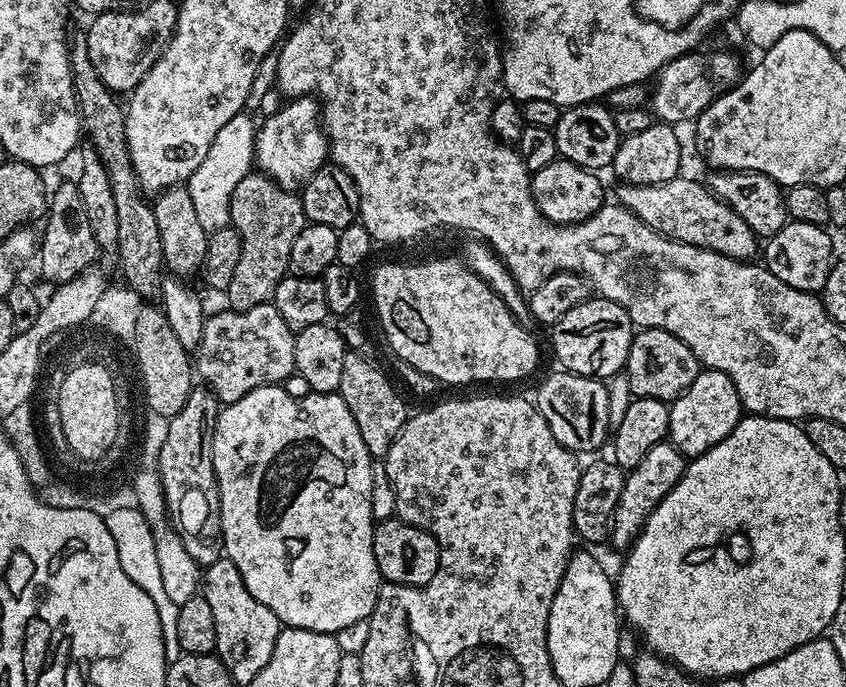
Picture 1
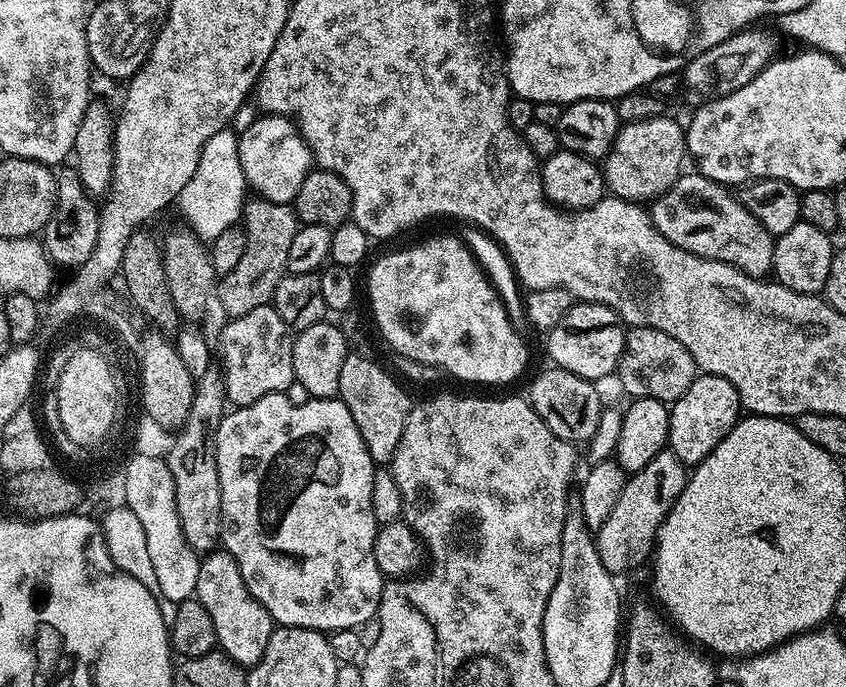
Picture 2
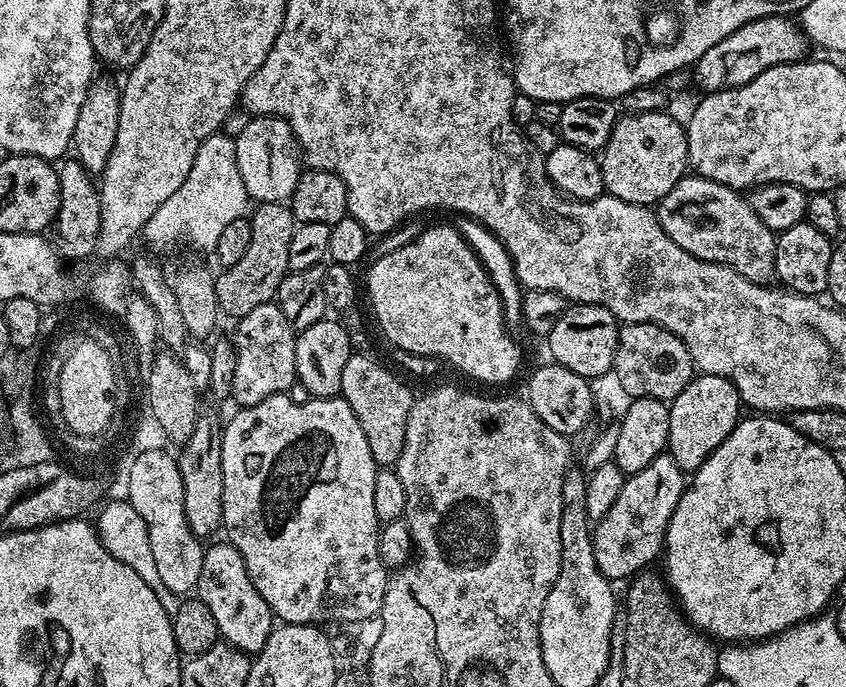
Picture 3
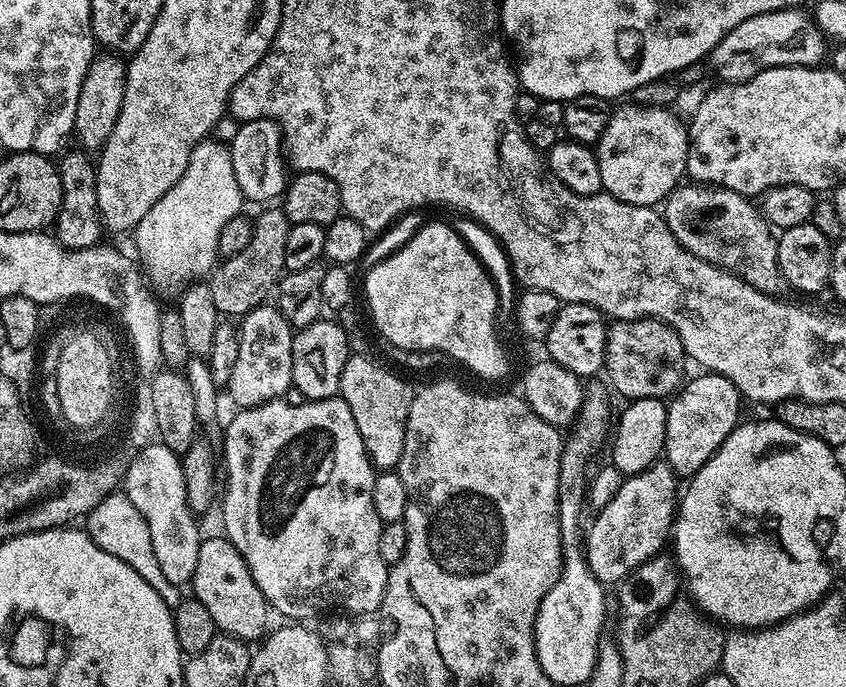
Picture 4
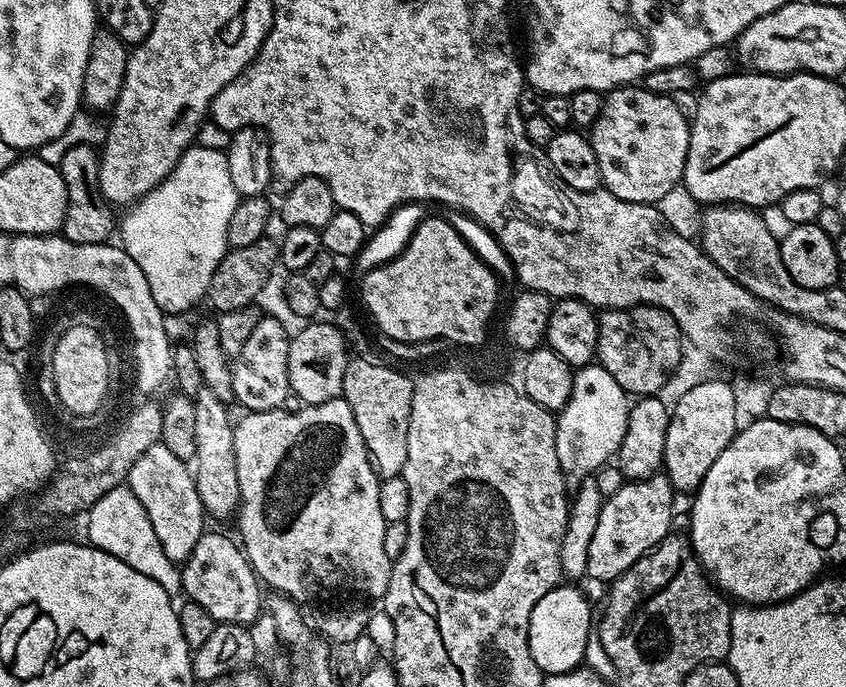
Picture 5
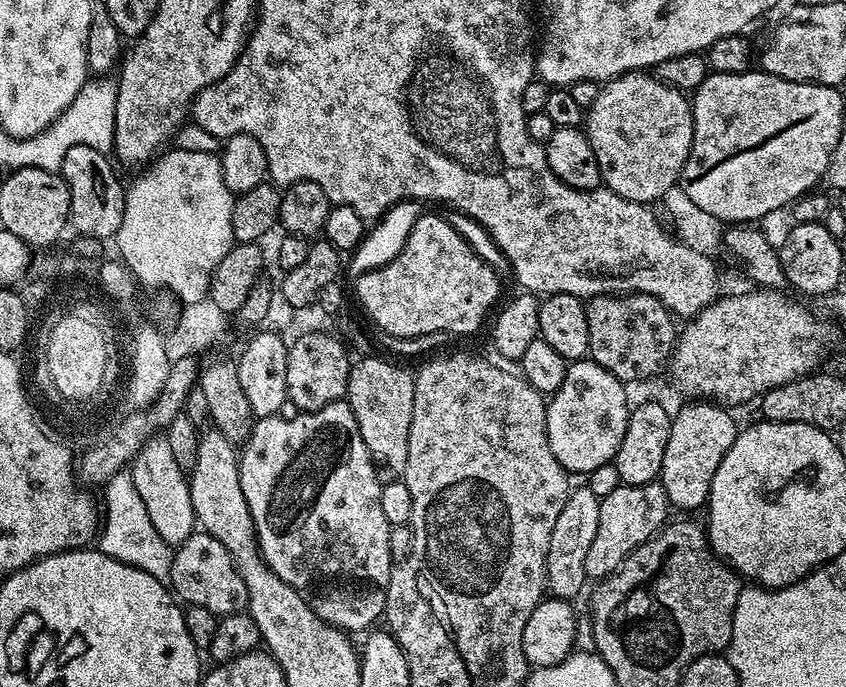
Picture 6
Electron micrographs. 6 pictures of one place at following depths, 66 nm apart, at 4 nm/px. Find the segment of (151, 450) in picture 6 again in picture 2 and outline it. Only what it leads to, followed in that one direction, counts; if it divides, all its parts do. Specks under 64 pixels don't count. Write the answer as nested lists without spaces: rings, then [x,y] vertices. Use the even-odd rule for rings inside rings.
[[[134,454],[123,471],[123,501],[133,510],[146,533],[146,546],[150,549],[150,563],[158,578],[158,592],[166,594],[170,602],[180,604],[195,597],[201,553],[194,551],[182,534],[178,518],[177,495],[174,494],[173,475],[163,457]]]

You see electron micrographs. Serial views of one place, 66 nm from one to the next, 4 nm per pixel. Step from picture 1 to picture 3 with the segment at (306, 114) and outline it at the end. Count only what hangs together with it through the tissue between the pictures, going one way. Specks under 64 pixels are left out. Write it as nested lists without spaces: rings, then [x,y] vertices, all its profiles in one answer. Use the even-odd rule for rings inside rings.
[[[252,116],[235,141],[238,174],[242,174],[242,186],[246,186],[249,197],[260,204],[291,201],[302,171],[302,156],[292,127],[280,116]]]

